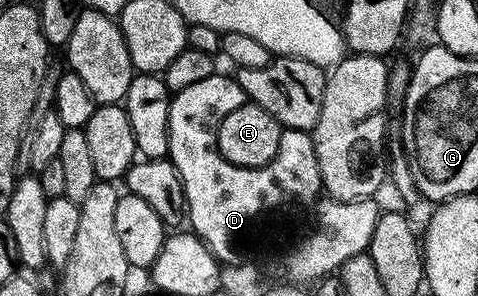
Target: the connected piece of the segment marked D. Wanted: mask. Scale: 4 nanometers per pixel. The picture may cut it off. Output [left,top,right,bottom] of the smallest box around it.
[169,73,323,267]

